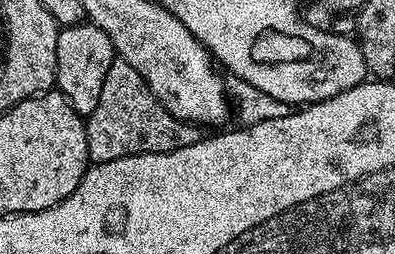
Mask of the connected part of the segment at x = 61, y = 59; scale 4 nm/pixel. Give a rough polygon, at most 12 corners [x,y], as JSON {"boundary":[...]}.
{"boundary":[[60,27],[55,90],[82,117],[98,109],[117,58],[102,29]]}

